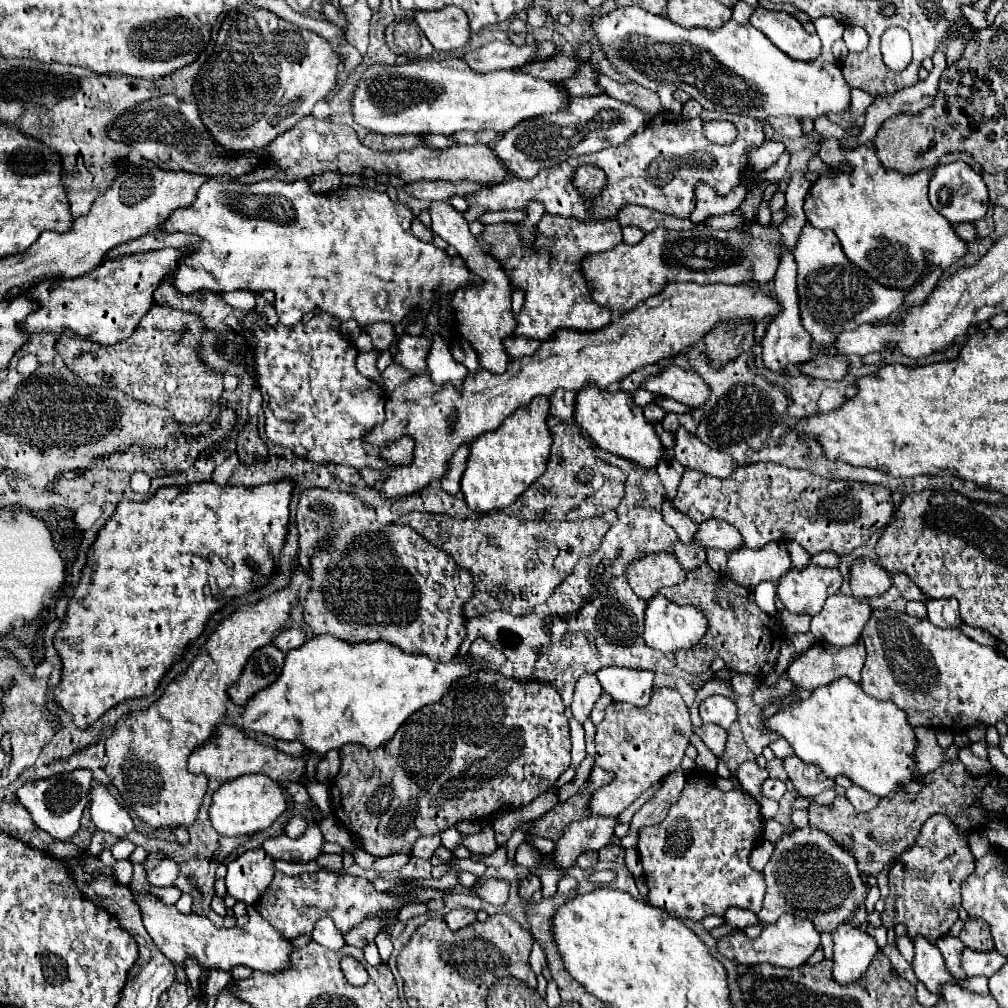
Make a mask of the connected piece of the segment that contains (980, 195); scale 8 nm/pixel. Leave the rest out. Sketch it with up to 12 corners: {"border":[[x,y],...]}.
{"border":[[964,161],[940,165],[930,203],[950,223],[988,211],[988,187]]}

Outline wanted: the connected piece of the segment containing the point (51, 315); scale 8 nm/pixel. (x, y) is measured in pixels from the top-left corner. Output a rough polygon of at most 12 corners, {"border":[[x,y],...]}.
{"border":[[192,247],[32,287],[24,331],[128,339]]}

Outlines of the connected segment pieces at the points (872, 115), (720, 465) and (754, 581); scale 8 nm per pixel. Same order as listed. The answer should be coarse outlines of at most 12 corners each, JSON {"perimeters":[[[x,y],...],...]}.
{"perimeters":[[[944,45],[924,81],[876,97],[858,137],[840,141],[844,151],[868,143],[896,115],[918,115],[932,105],[942,71]],[[684,427],[674,457],[686,469],[726,479],[738,467],[730,453],[710,449]],[[784,541],[730,553],[728,577],[746,589],[792,567]]]}

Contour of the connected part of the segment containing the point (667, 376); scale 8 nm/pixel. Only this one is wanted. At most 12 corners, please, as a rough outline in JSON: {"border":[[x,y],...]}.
{"border":[[680,367],[650,377],[642,387],[692,409],[710,397],[708,383]]}

